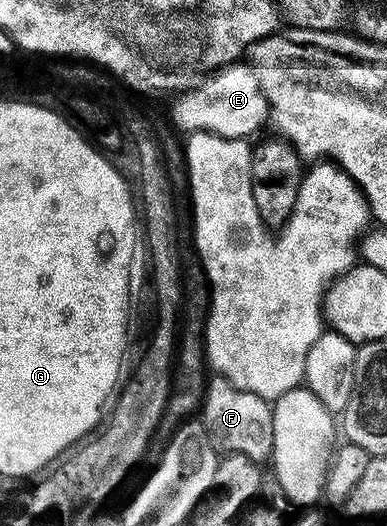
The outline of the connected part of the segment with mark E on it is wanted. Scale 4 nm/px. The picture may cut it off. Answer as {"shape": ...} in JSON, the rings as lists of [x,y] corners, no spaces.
{"shape":[[[247,61],[231,63],[206,76],[203,82],[176,99],[179,100],[171,107],[171,119],[183,133],[208,131],[226,139],[247,139],[269,119],[267,94],[263,92],[255,68]]]}

